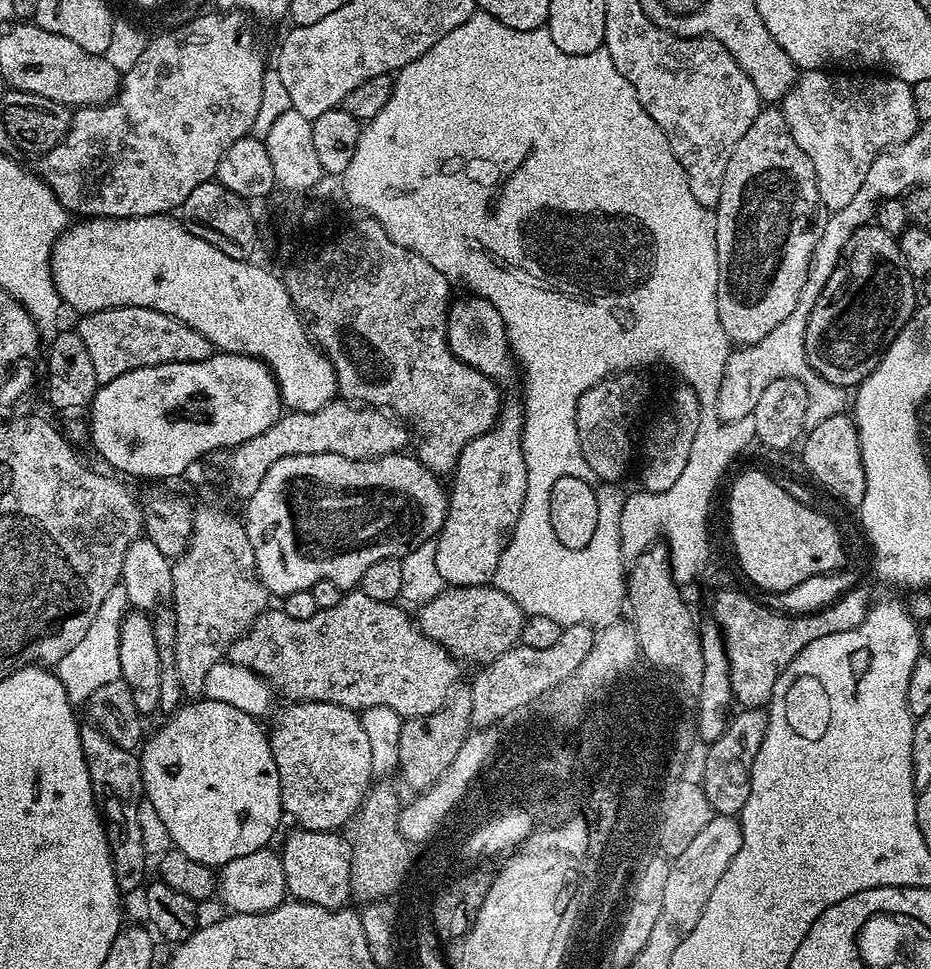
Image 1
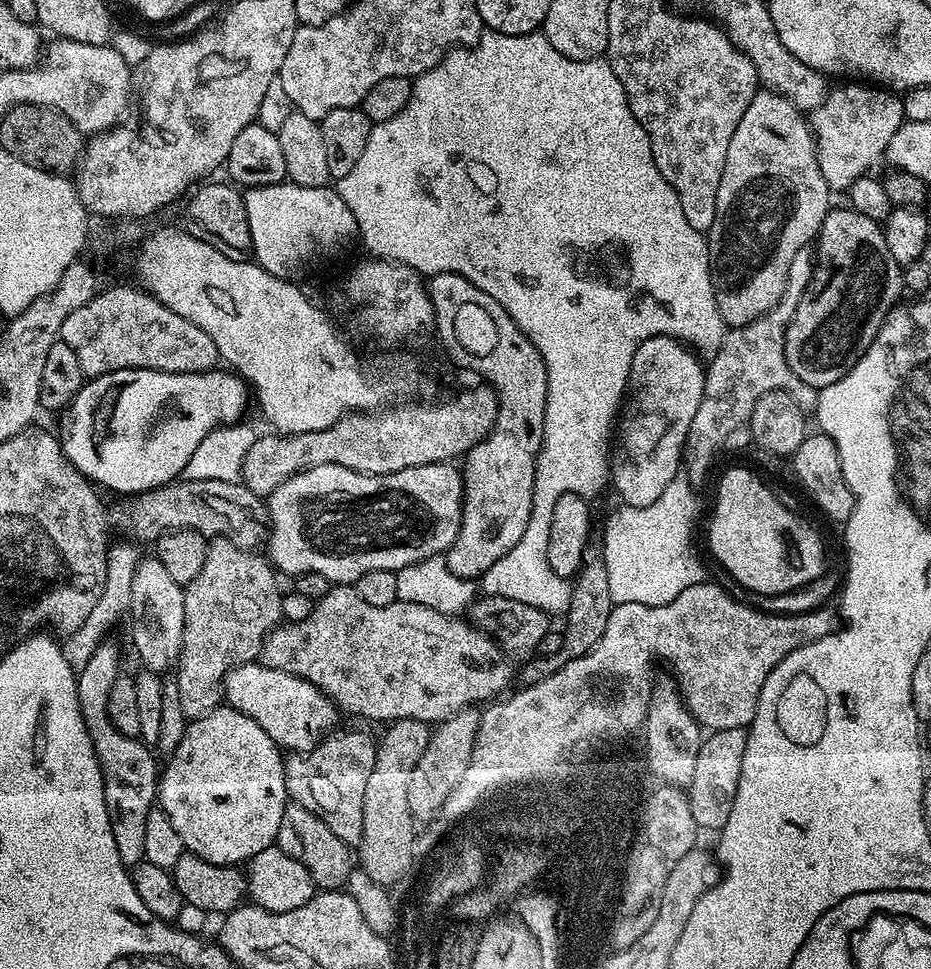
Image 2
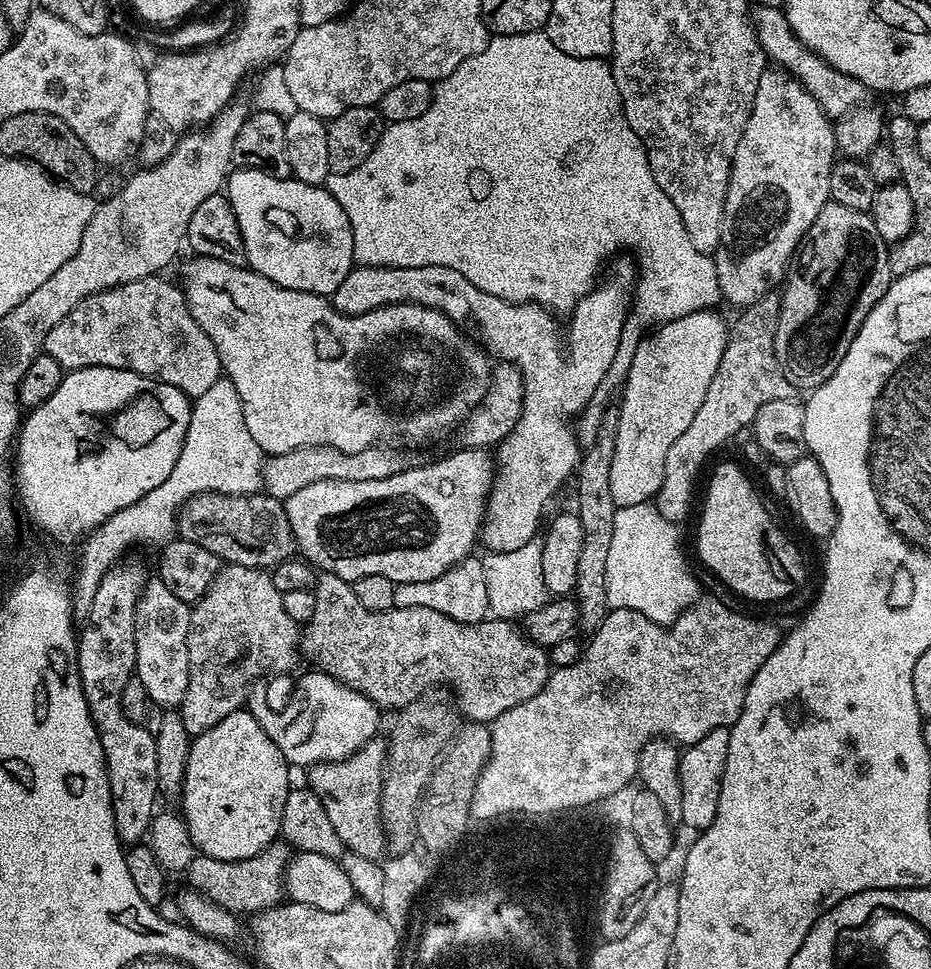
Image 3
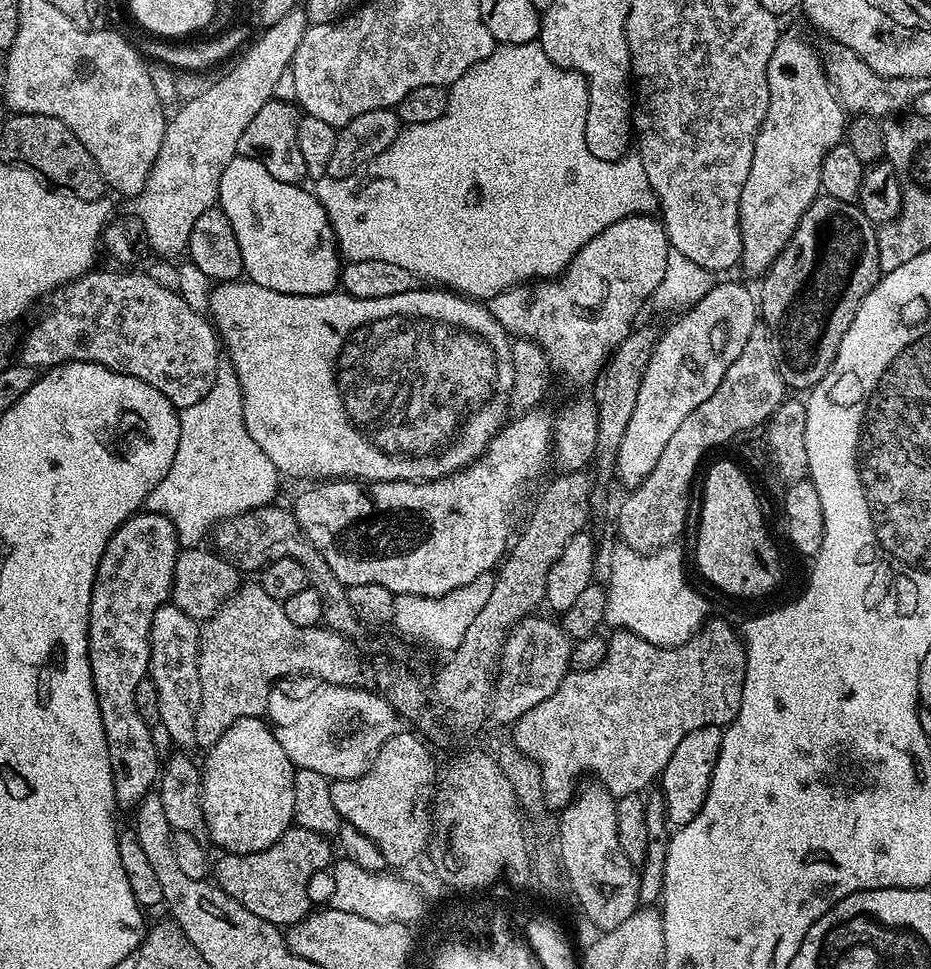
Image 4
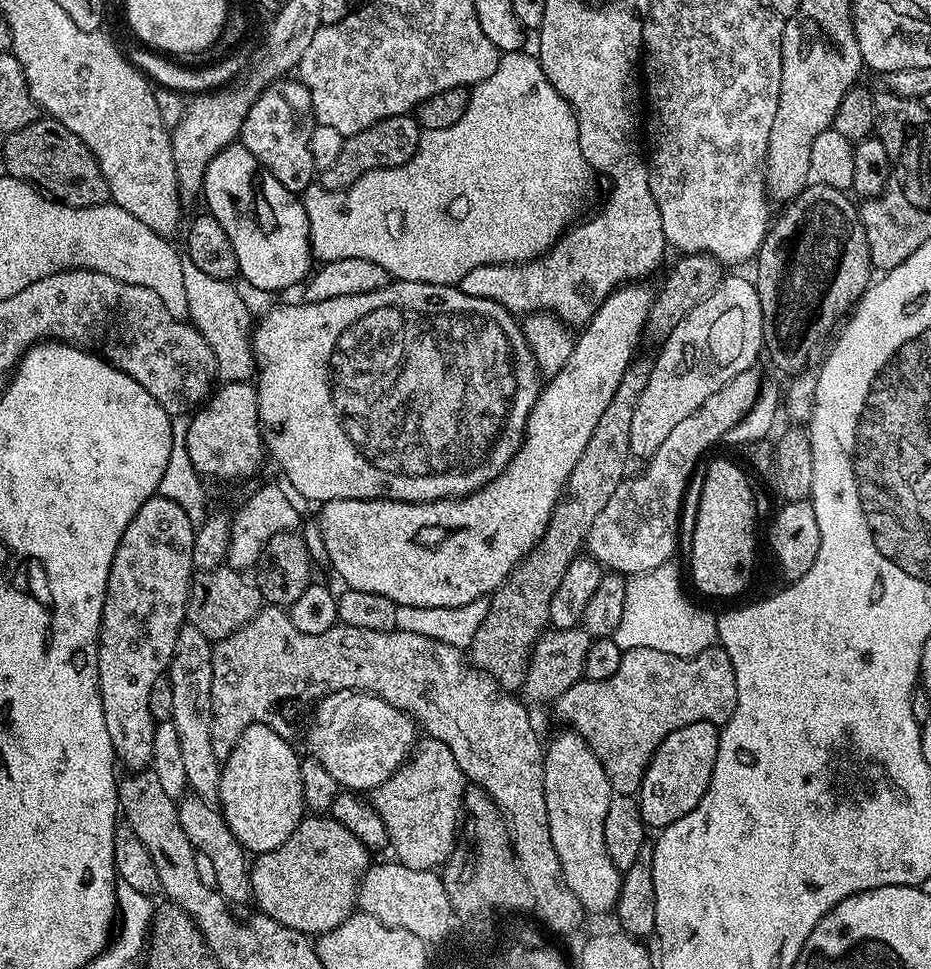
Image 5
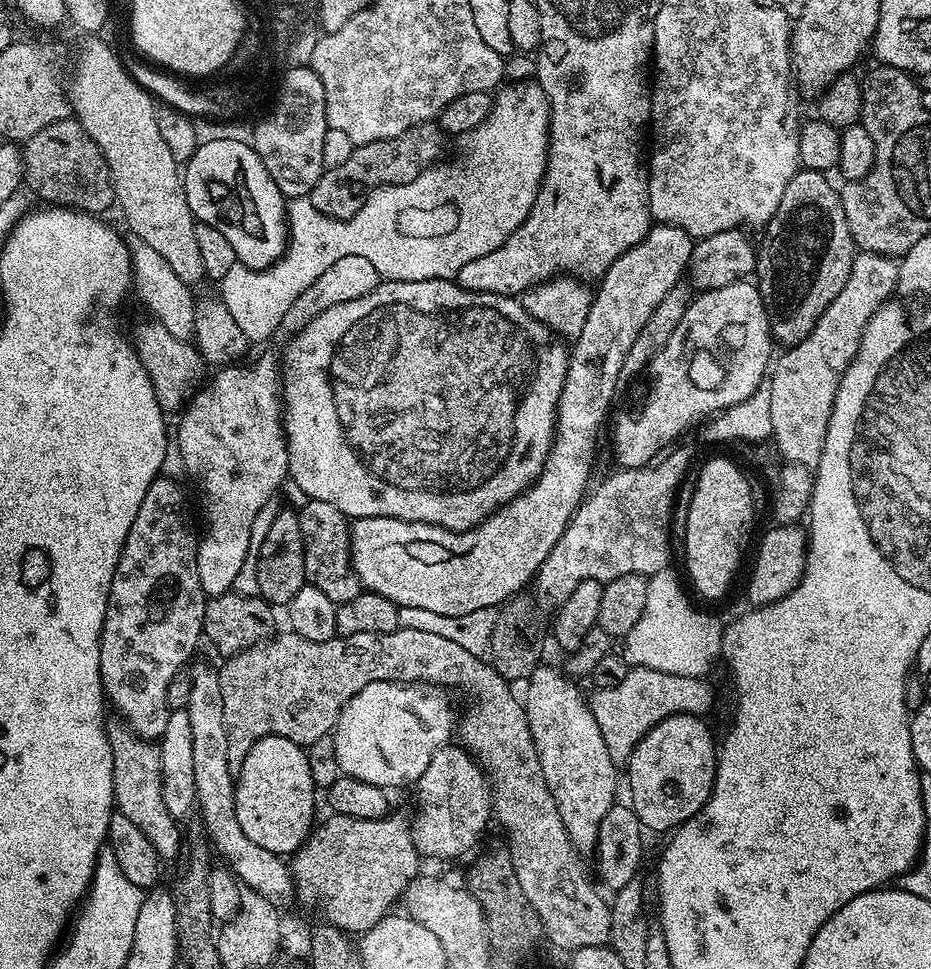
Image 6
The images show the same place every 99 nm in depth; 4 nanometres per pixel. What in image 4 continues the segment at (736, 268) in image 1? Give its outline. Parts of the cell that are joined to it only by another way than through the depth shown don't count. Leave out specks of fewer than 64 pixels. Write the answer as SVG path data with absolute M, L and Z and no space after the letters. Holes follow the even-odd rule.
M788 31L780 35L774 46L774 54L770 54L770 66L766 66L766 78L770 98L766 106L766 116L762 118L762 126L756 135L754 156L750 158L750 174L746 174L738 206L742 238L738 264L741 269L744 267L750 275L757 275L756 277L767 272L774 258L794 234L802 214L806 214L806 210L816 201L816 197L821 195L822 158L846 136L846 113L837 102L834 90L828 85L828 75L824 73L821 53L815 52L802 37Z

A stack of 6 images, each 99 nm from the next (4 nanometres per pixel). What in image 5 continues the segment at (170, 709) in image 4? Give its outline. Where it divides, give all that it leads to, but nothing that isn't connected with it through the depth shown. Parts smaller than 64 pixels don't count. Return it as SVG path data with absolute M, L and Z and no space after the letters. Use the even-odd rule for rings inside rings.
M190 626L181 628L176 639L176 652L168 664L167 677L174 690L172 721L178 726L178 742L182 742L182 762L188 788L209 802L219 801L222 762L212 749L212 669L213 641Z

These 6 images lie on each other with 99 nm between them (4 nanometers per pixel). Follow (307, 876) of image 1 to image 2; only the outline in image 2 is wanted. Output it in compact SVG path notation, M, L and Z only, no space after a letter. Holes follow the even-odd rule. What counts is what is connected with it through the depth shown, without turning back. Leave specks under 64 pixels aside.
M289 802L282 810L282 826L276 835L275 847L302 862L302 866L310 870L310 878L320 890L343 889L354 867L353 857L352 860L348 857L349 845L344 844L342 838L338 838L338 834L334 834L334 830L330 830L322 818L318 818L318 814L306 810L306 806L301 804Z

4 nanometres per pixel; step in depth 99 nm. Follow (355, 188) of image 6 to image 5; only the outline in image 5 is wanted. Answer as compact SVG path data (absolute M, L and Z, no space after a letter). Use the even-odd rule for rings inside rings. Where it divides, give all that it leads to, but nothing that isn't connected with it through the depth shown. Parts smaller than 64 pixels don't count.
M412 114L379 120L377 124L372 124L366 130L345 139L335 162L326 171L319 173L318 183L328 192L343 192L370 170L397 168L410 162L410 158L418 150L421 131L420 123Z

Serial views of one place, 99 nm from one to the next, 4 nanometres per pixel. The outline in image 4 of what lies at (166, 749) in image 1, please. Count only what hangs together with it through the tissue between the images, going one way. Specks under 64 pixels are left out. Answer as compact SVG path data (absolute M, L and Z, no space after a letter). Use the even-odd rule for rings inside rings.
M251 716L250 718L242 718L238 722L234 722L234 726L230 726L230 730L226 730L226 734L222 734L222 738L218 738L218 742L214 742L212 748L207 749L205 760L202 760L202 771L200 781L202 782L202 808L204 810L204 821L208 826L207 837L213 840L218 847L224 848L225 853L245 856L251 852L258 850L266 850L274 842L278 842L278 838L282 838L282 834L286 829L293 827L294 821L294 774L296 768L290 762L290 758L286 758L286 750L282 750L278 738L272 733L271 727L261 717Z

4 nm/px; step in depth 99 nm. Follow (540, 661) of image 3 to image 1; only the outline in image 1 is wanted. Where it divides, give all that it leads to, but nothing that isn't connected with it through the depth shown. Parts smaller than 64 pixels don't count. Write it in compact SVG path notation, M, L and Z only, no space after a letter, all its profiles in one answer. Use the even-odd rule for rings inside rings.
M348 590L343 593L338 602L338 606L333 608L321 608L317 610L311 618L290 618L290 614L286 614L282 610L265 610L263 614L250 625L244 633L238 637L234 643L228 647L227 659L238 666L246 666L246 670L254 670L254 674L258 674L262 679L268 681L277 693L280 692L292 702L302 700L313 700L314 702L330 702L337 704L343 708L351 708L353 710L363 710L365 708L373 708L374 706L388 706L390 710L394 710L401 718L426 718L430 714L434 714L443 706L448 697L448 691L461 679L460 668L455 656L449 654L448 649L441 646L438 642L434 642L430 638L426 638L426 634L422 634L419 624L411 615L407 616L403 612L405 609L399 603L393 602L374 602L374 598L366 598L366 594L362 594L359 590Z

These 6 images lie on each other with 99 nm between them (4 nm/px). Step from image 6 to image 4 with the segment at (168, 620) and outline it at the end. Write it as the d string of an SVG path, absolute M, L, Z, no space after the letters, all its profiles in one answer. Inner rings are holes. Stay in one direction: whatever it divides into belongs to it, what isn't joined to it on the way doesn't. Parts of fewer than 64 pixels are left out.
M141 510L136 515L131 516L125 524L120 525L120 529L106 542L106 550L98 562L96 571L96 581L94 590L90 598L90 614L88 615L88 657L90 658L90 674L94 682L94 694L98 698L98 710L102 714L102 730L106 734L106 746L110 750L110 770L114 778L114 794L116 795L117 805L121 809L128 808L134 810L157 787L160 770L162 767L162 758L158 750L154 750L152 741L152 728L146 722L142 722L142 714L138 714L138 706L134 704L134 694L138 691L138 682L142 682L148 676L148 663L150 662L150 630L152 629L152 619L154 614L163 604L169 603L172 595L172 583L174 582L174 562L182 550L182 537L176 532L174 522L168 516L163 516L157 512Z

